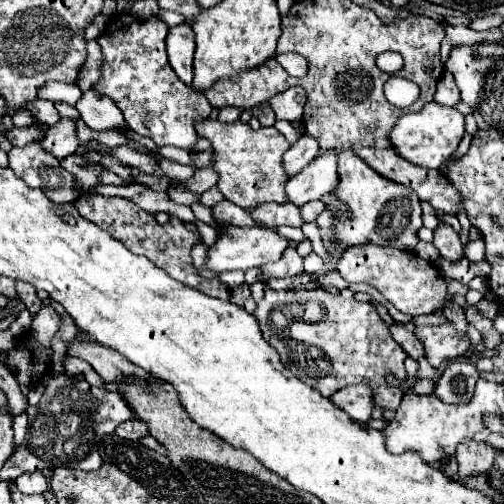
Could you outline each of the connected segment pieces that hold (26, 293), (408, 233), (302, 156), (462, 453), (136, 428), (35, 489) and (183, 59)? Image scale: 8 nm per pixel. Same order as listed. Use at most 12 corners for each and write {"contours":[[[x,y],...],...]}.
{"contours":[[[16,281],[18,297],[24,309],[34,317],[42,301],[30,283]],[[352,151],[338,155],[326,207],[340,247],[412,251],[418,195],[384,179]],[[302,135],[284,155],[286,177],[298,175],[316,155],[316,139]],[[462,441],[456,449],[462,477],[486,473],[496,447]],[[138,419],[116,427],[122,439],[138,441],[148,433],[146,423]],[[40,471],[16,479],[20,493],[46,493],[50,489]],[[170,27],[166,45],[176,75],[192,85],[194,31]]]}

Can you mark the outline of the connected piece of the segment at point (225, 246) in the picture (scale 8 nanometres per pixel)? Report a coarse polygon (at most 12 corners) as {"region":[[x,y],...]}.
{"region":[[228,227],[208,247],[214,273],[278,261],[288,239],[262,227]]}

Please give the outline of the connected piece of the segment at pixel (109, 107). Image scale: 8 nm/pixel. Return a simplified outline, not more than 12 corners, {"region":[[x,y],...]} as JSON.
{"region":[[94,89],[76,103],[84,123],[94,131],[122,131],[120,109]]}

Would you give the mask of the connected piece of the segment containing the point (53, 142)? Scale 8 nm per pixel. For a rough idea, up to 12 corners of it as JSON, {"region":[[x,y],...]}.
{"region":[[60,119],[40,145],[56,159],[78,147],[74,121]]}

